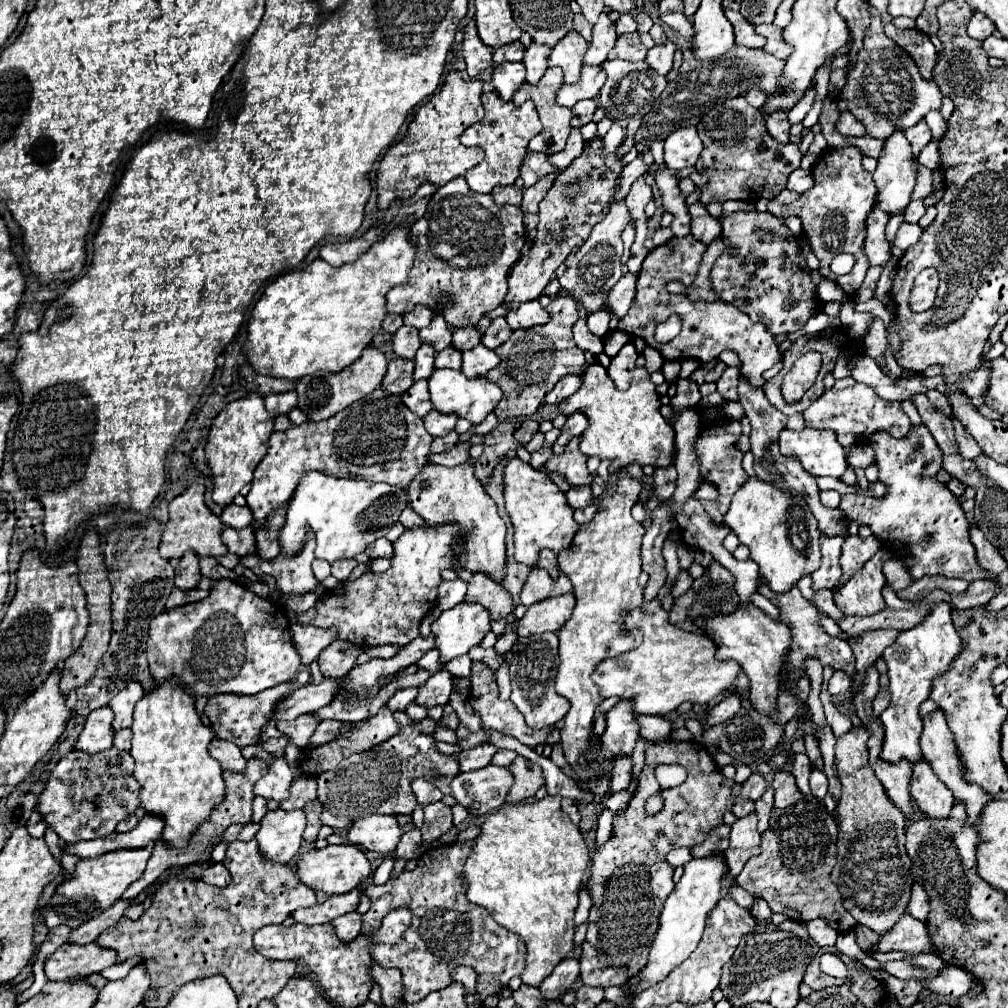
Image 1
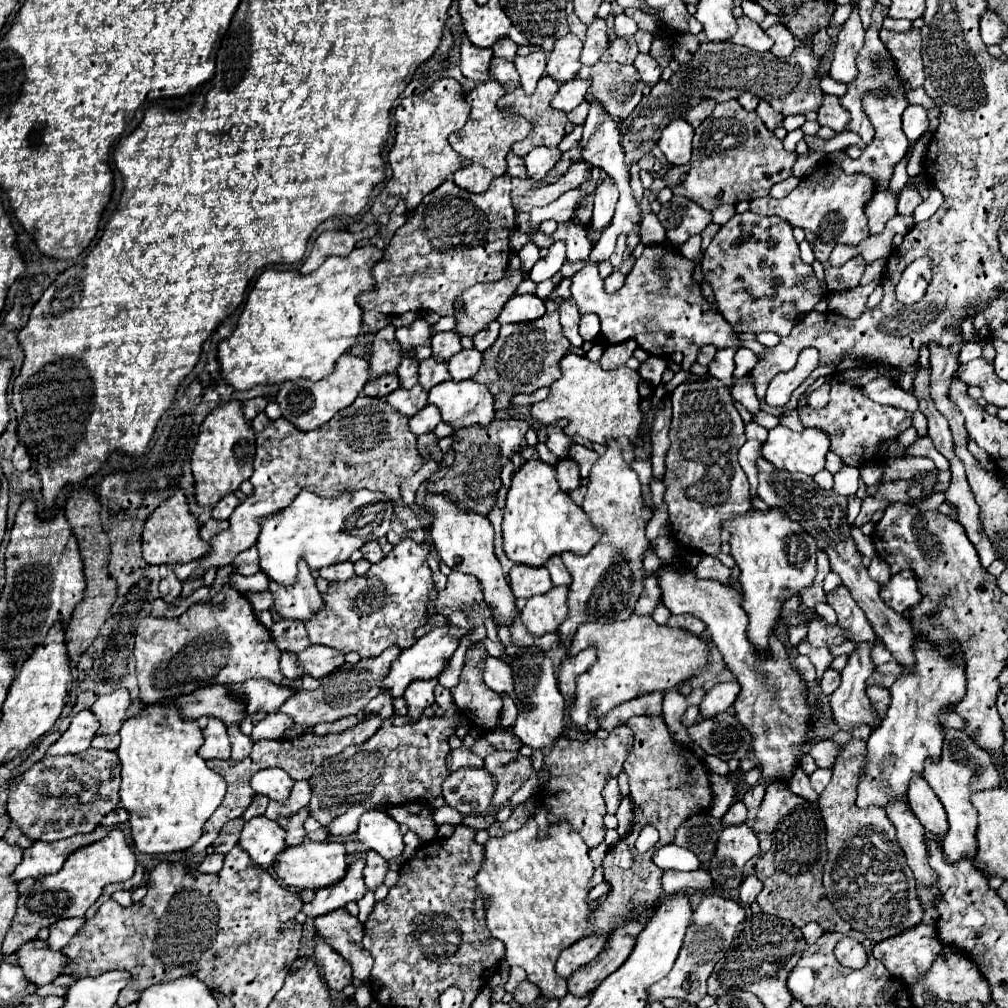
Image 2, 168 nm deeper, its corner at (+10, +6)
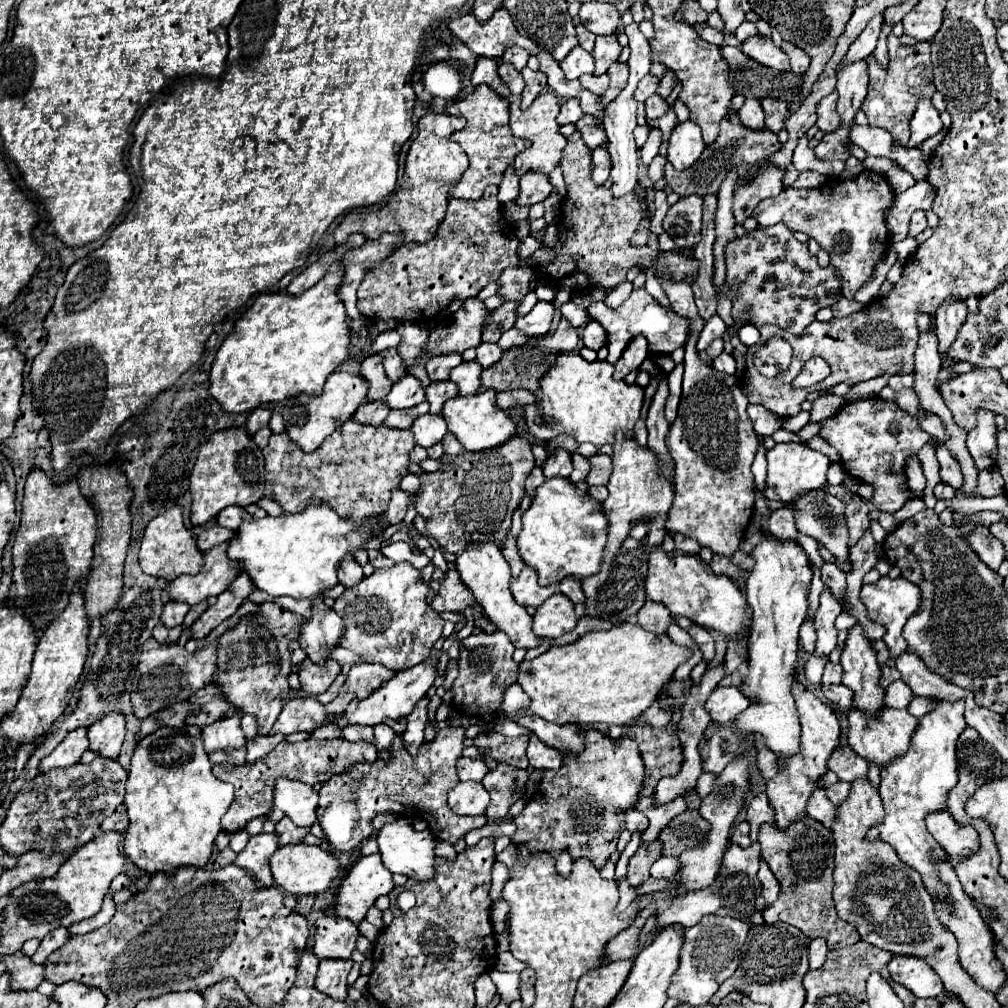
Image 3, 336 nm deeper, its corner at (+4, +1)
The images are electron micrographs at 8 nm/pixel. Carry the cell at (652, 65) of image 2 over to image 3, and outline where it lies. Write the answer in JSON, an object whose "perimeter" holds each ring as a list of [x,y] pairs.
{"perimeter":[[[654,75],[642,77],[640,83],[638,83],[638,87],[636,87],[636,91],[634,91],[634,99],[636,99],[638,103],[644,103],[650,95],[656,93],[656,87],[658,87],[658,79],[656,79]]]}

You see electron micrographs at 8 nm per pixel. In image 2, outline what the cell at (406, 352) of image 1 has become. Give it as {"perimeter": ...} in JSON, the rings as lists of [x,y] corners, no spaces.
{"perimeter":[[[392,324],[376,332],[374,344],[372,344],[372,356],[370,356],[372,376],[382,376],[398,368],[398,362],[402,360],[402,346],[398,346],[398,340],[394,338],[394,334],[396,334],[396,328]]]}

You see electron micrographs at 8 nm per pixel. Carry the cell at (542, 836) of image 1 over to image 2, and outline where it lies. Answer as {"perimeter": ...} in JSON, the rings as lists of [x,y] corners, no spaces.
{"perimeter":[[[532,796],[524,804],[530,812],[526,824],[520,830],[510,832],[506,836],[488,838],[488,842],[484,844],[484,860],[474,880],[476,880],[476,890],[480,898],[486,902],[484,912],[486,912],[488,930],[494,934],[494,938],[502,940],[506,946],[508,966],[524,968],[528,974],[528,980],[534,982],[546,998],[562,998],[568,992],[568,988],[566,988],[566,980],[556,976],[554,964],[558,954],[570,944],[574,944],[576,940],[580,940],[582,936],[586,936],[586,930],[590,926],[588,924],[590,908],[584,898],[588,894],[588,880],[594,872],[594,864],[588,858],[588,846],[584,844],[582,836],[564,820],[550,824],[548,834],[540,838],[538,824],[532,816],[536,808],[536,798]]]}

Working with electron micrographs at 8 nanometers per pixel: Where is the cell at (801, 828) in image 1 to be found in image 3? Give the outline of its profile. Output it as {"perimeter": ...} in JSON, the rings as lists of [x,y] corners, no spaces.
{"perimeter":[[[802,819],[788,829],[776,825],[762,825],[758,843],[762,847],[762,859],[772,869],[780,883],[778,899],[764,911],[768,925],[784,921],[798,927],[808,939],[824,937],[828,949],[842,949],[860,941],[858,931],[846,921],[838,919],[832,901],[832,871],[834,871],[834,837],[816,819]]]}

